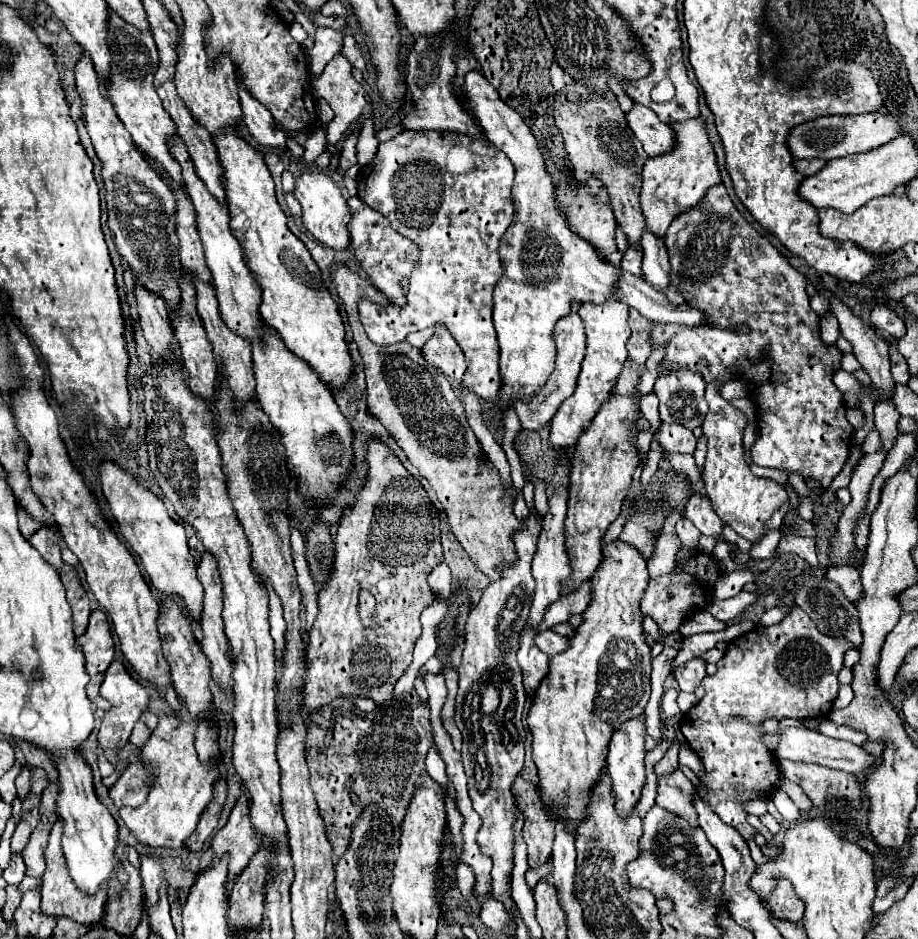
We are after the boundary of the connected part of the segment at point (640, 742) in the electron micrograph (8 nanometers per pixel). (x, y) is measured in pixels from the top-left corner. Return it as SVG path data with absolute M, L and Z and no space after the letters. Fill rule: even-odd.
M644 715L634 717L620 725L616 733L612 735L610 741L610 751L608 751L608 773L612 777L612 789L616 793L616 809L622 817L630 813L630 809L638 803L640 791L644 785L644 757L646 757L646 729L644 729Z

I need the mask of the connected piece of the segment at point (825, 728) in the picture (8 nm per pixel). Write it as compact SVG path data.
M830 721L822 723L818 731L820 731L820 733L824 733L824 735L828 735L828 737L844 739L844 741L850 741L850 743L856 743L856 745L860 745L860 743L864 743L864 741L866 741L866 735L864 735L864 733L858 733L858 731L850 729L850 727L834 725L834 723L830 723Z

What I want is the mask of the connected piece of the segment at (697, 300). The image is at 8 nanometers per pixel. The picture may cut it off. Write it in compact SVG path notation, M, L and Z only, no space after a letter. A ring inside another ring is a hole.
M714 185L700 201L700 205L696 205L696 209L690 209L688 213L680 213L680 217L676 217L676 221L672 221L672 225L668 227L668 233L666 233L666 249L668 249L668 255L670 255L670 285L674 285L678 289L678 293L686 299L688 305L692 305L694 309L700 309L700 313L704 313L704 317L708 317L708 325L700 325L700 329L684 329L682 325L670 325L668 329L664 329L664 325L654 325L652 329L652 347L658 349L658 347L664 347L664 357L660 361L660 371L658 375L664 371L664 369L692 369L694 373L700 373L704 377L706 383L718 383L718 385L724 385L724 383L730 383L730 381L744 381L748 385L748 389L754 393L750 395L756 405L758 405L758 411L756 411L756 423L758 423L758 437L752 445L752 459L756 465L762 465L762 467L778 467L778 469L786 469L788 473L792 471L798 471L802 473L806 479L808 477L814 477L816 481L820 481L822 487L828 487L832 483L832 479L840 473L842 465L846 463L848 459L848 453L850 453L850 447L852 447L852 433L854 433L854 427L848 423L846 419L846 407L844 407L844 399L842 399L842 393L836 389L836 385L832 383L832 373L840 369L840 361L842 361L842 351L836 347L836 345L824 345L820 341L820 317L818 313L812 313L810 305L808 305L808 295L806 295L806 277L796 271L788 259L768 243L768 239L764 239L754 227L750 227L750 223L740 215L740 211L734 207L732 199L728 197L724 185ZM702 275L704 279L700 281L702 285L680 285L684 279L692 279L696 283L696 277ZM732 325L752 325L752 333L732 333Z

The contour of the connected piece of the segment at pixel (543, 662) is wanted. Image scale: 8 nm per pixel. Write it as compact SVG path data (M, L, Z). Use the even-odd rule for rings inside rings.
M532 629L524 631L522 643L520 643L520 649L516 655L528 697L534 697L536 685L540 685L540 681L548 675L548 655L542 653L534 645L534 641L532 641L534 635L536 635L536 631L532 631Z

